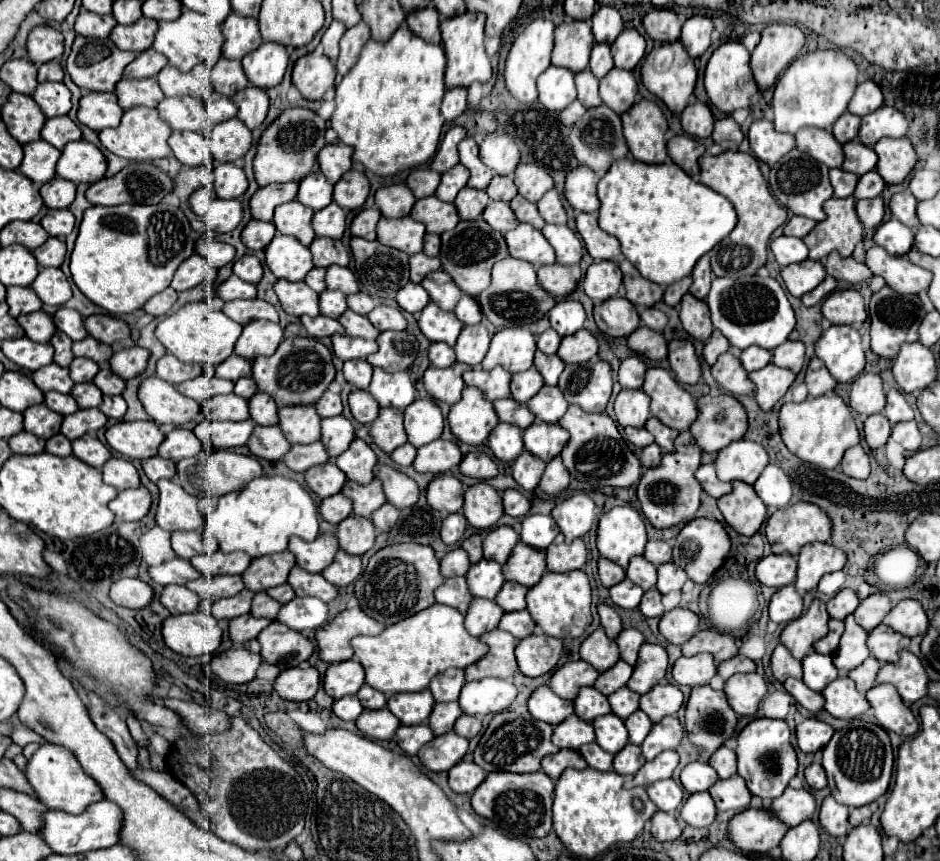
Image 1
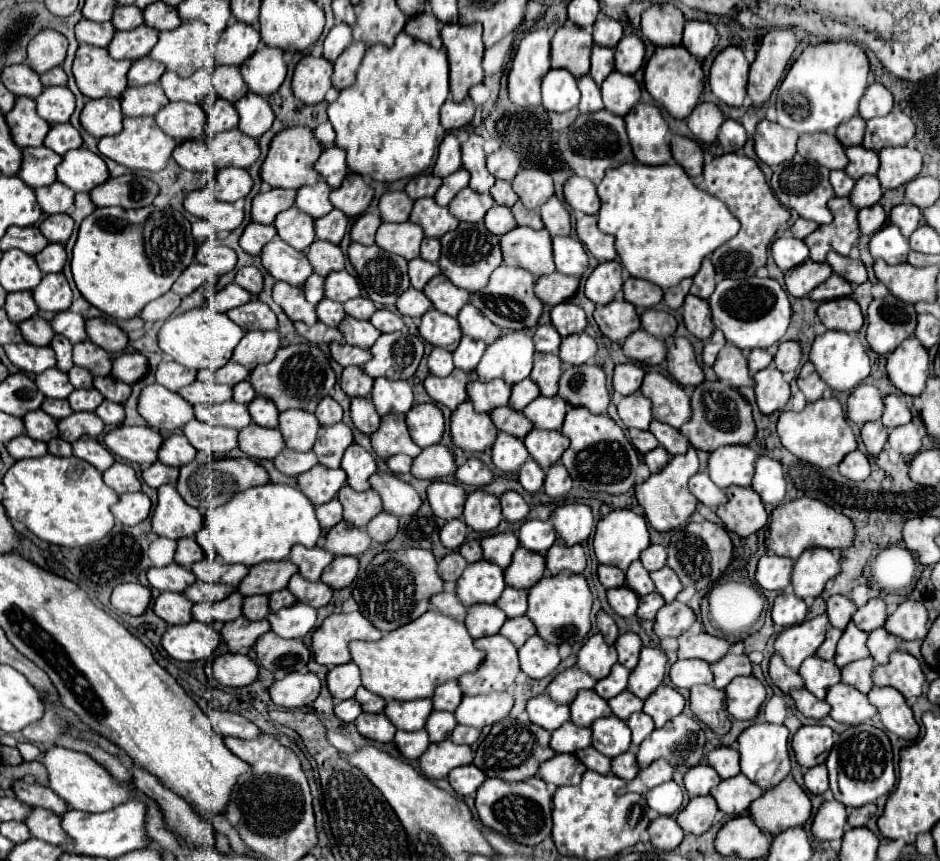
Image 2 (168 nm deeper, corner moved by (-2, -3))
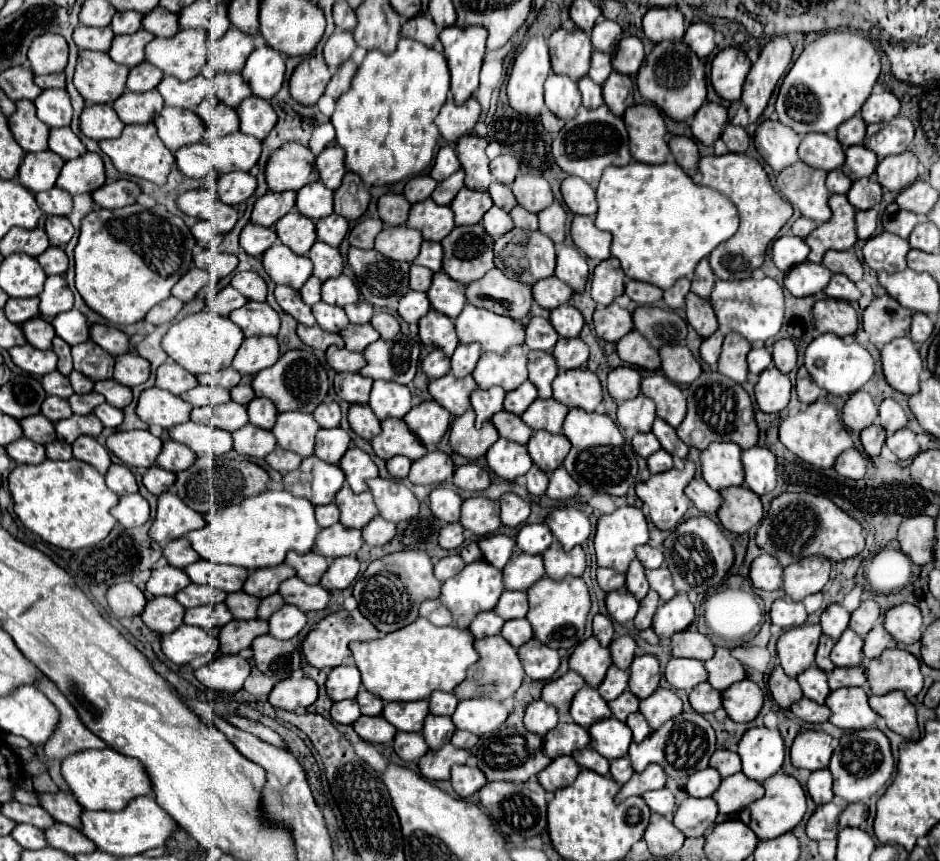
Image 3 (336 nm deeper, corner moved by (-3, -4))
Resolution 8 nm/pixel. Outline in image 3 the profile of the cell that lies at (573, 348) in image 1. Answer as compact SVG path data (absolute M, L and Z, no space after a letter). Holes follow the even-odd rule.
M560 339L554 347L554 359L560 369L584 367L590 355L590 347L580 339Z

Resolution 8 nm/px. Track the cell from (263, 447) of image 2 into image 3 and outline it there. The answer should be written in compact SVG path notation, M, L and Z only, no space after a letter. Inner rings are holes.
M252 423L234 431L232 437L234 437L234 449L246 457L266 457L276 447L276 437L272 435L272 431L260 429Z

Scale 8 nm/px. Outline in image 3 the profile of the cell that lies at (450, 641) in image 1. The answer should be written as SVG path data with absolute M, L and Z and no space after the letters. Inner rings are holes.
M424 617L414 623L366 643L350 643L356 667L362 673L362 685L382 701L418 701L428 699L432 691L452 691L466 679L468 667L478 661L472 647L472 633L454 625L436 627Z

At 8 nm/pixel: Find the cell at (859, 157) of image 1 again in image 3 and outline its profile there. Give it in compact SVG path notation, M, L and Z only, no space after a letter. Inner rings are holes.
M854 145L846 149L846 163L842 165L842 171L852 181L858 181L860 177L870 177L876 171L876 165L876 153L870 153L870 149L864 149L862 145Z

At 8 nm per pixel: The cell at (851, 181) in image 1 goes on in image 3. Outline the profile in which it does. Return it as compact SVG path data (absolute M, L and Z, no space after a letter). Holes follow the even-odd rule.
M842 169L838 171L830 171L828 179L826 179L826 187L830 193L848 193L852 181L842 173Z

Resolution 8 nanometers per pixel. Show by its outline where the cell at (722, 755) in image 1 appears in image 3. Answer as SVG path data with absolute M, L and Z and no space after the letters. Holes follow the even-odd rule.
M718 749L710 757L710 767L714 767L722 777L730 777L730 775L734 775L734 773L738 773L742 769L738 753L728 751L728 749Z

